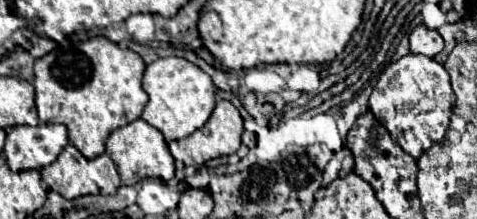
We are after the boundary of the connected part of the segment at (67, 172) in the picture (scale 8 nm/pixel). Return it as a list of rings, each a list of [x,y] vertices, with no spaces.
[[[67,144],[67,148],[63,148],[55,162],[51,162],[47,168],[41,168],[41,176],[51,190],[59,192],[63,198],[69,200],[85,194],[115,194],[117,188],[121,186],[119,174],[115,172],[115,164],[107,154],[89,160],[73,144]]]

